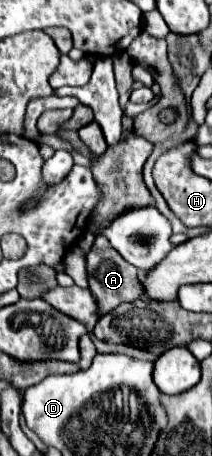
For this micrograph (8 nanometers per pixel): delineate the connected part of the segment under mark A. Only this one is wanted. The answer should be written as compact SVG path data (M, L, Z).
M95 237L91 251L87 253L87 279L89 279L89 291L97 301L99 315L105 315L113 311L123 301L135 301L141 297L141 283L139 283L139 271L127 263L117 251L113 251L111 243L105 237Z

